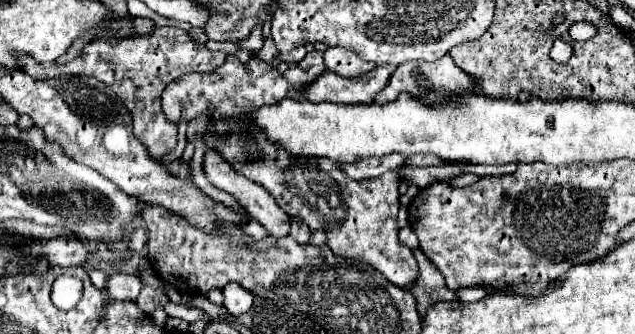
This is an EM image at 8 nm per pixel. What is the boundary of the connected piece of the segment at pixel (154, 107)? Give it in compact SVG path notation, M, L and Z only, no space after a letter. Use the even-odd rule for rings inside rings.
M160 27L148 37L124 37L122 41L92 41L88 43L80 55L72 61L66 63L50 63L42 65L34 61L32 57L22 57L22 71L28 73L34 79L50 79L62 73L72 73L72 75L92 75L104 85L108 85L128 107L128 95L134 99L134 109L132 113L132 125L134 125L134 135L146 145L148 153L152 159L162 159L176 147L176 123L168 121L162 105L160 105L160 95L166 89L168 83L178 79L180 75L186 73L186 69L194 69L200 73L210 73L218 65L222 65L226 59L226 53L222 51L208 51L204 45L190 41L188 33L178 29L178 27Z

